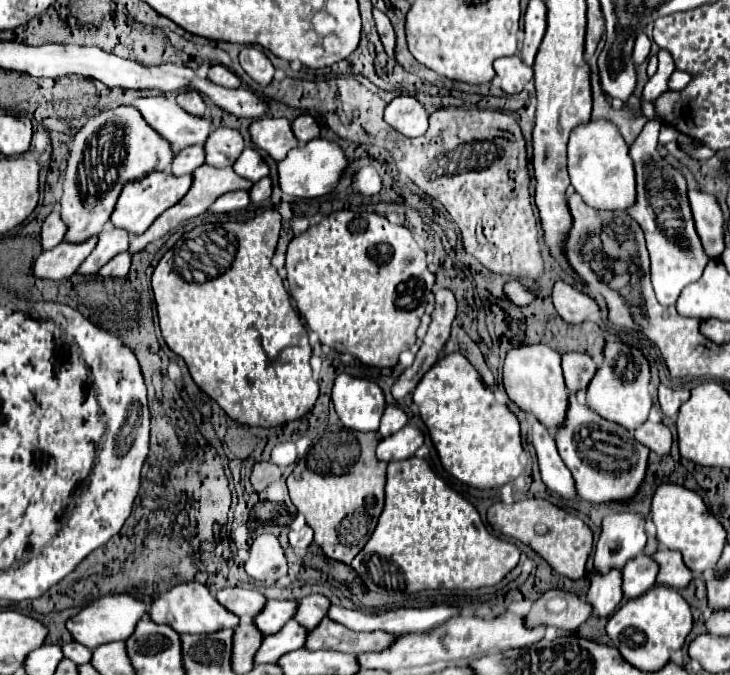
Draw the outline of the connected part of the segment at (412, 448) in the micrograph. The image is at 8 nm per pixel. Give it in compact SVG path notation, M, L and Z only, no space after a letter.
M409 424L401 434L393 434L393 438L383 438L377 446L377 458L385 462L393 460L407 460L415 456L417 448L423 444L423 432L415 426Z

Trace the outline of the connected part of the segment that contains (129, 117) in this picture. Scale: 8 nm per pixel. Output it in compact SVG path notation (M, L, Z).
M121 104L101 110L75 134L63 170L61 218L69 226L65 240L85 242L91 234L99 234L109 220L123 186L141 180L149 172L169 170L171 162L171 144L145 122L137 108Z

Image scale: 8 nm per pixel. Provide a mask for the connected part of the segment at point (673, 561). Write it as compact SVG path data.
M659 550L653 554L653 558L661 566L657 574L657 584L665 584L671 588L685 588L691 582L693 574L683 564L683 558L677 550Z

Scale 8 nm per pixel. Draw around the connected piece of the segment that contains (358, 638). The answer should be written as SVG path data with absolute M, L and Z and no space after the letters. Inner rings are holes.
M323 618L317 628L307 632L307 650L337 650L345 654L361 654L361 652L373 652L373 650L385 650L389 642L393 640L393 634L385 632L369 632L369 634L357 634L349 628Z

